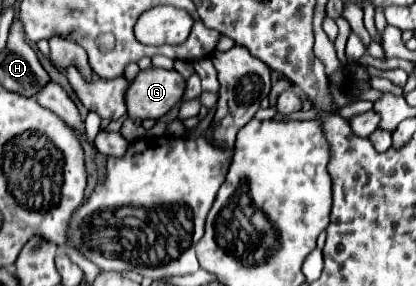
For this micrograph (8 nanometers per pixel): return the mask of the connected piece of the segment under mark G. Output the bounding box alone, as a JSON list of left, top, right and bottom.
[126,67,186,119]

